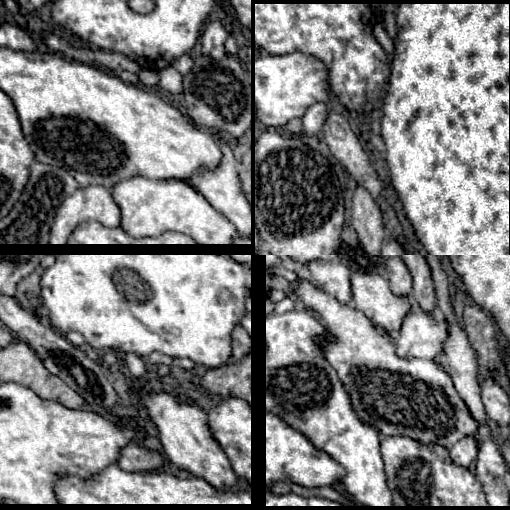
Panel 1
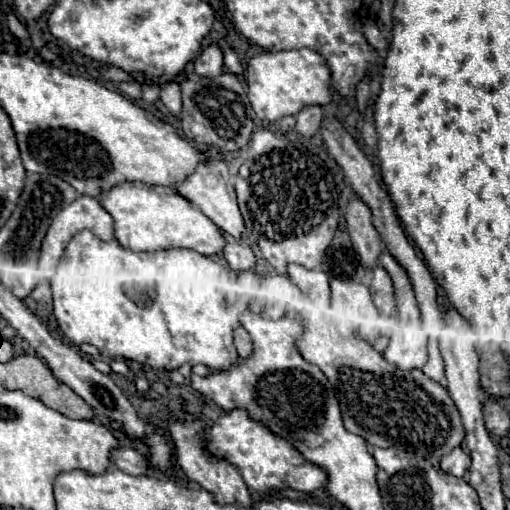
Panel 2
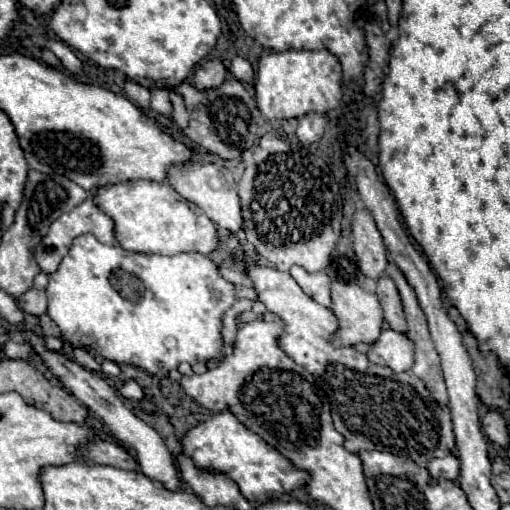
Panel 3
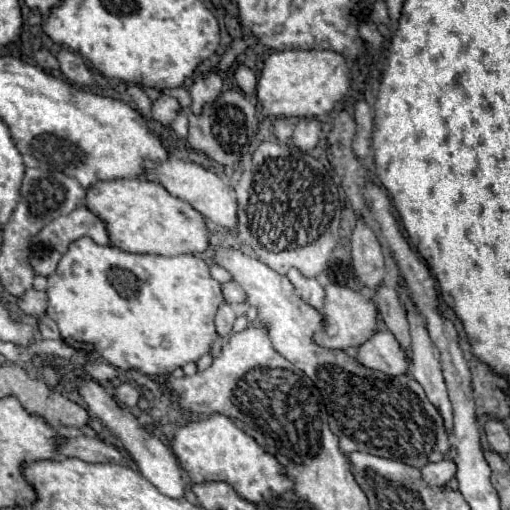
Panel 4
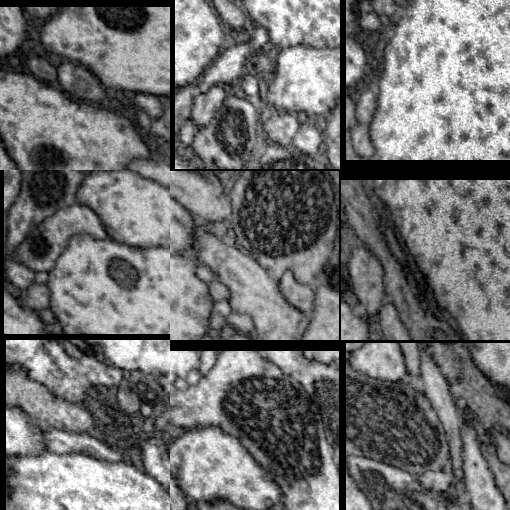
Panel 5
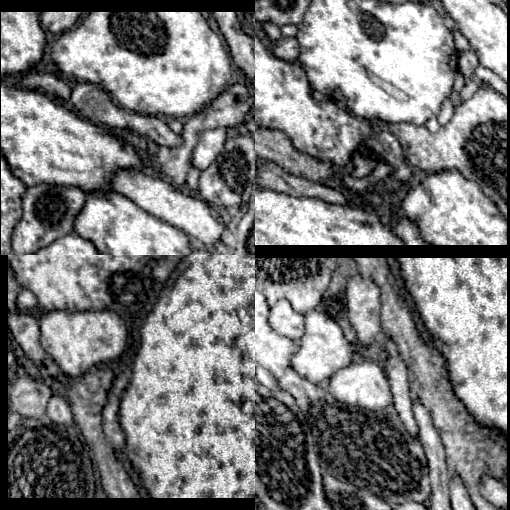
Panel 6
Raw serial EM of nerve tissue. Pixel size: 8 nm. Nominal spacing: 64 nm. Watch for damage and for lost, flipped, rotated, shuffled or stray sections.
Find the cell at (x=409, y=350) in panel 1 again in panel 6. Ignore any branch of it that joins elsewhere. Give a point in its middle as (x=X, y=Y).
(x=366, y=385)

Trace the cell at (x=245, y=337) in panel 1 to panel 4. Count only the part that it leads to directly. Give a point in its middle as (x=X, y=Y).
(x=226, y=316)

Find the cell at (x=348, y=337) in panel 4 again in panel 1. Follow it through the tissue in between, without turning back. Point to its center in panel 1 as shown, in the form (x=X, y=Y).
(x=372, y=293)

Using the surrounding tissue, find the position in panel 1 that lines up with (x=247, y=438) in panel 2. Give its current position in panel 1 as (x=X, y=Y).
(x=237, y=430)

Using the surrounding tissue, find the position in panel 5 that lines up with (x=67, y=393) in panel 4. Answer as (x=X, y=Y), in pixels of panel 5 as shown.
(x=72, y=392)

